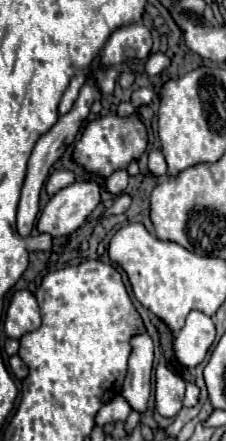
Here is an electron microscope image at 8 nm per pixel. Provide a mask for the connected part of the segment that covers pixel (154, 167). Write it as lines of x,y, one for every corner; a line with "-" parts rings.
158,149
150,151
148,167
150,167
150,171
152,171
156,177
160,177
160,175
166,175
166,161
164,161
164,155
162,155
162,151
158,151

